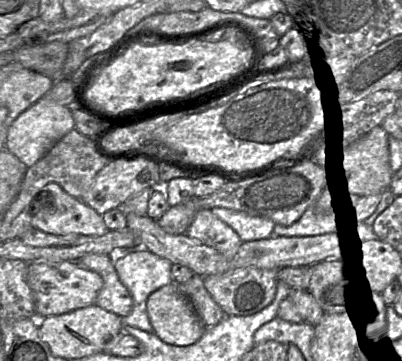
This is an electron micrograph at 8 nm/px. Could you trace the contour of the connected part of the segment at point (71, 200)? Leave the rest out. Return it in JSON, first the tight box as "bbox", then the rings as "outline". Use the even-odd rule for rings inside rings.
{"bbox":[30,182,109,236],"outline":[[[54,182],[46,184],[34,197],[30,215],[32,227],[47,234],[101,236],[109,231],[100,214],[82,200],[67,194]]]}

